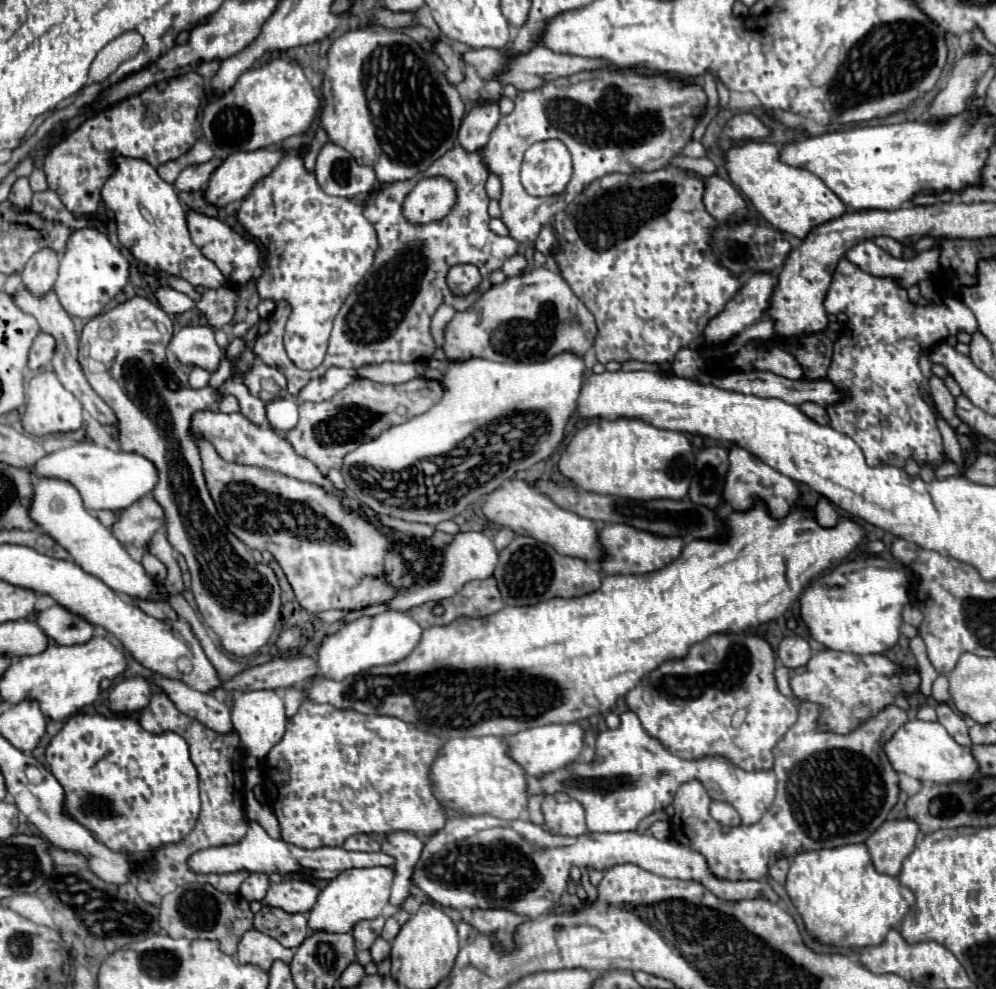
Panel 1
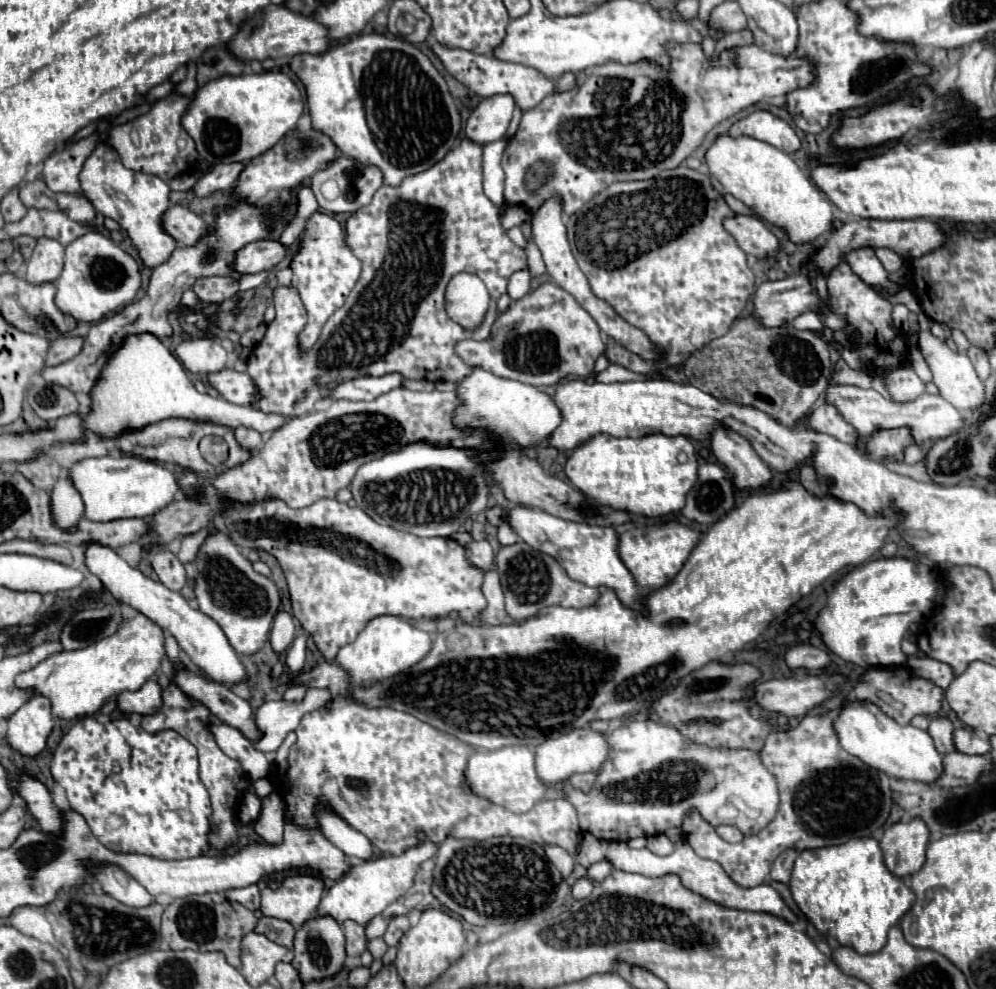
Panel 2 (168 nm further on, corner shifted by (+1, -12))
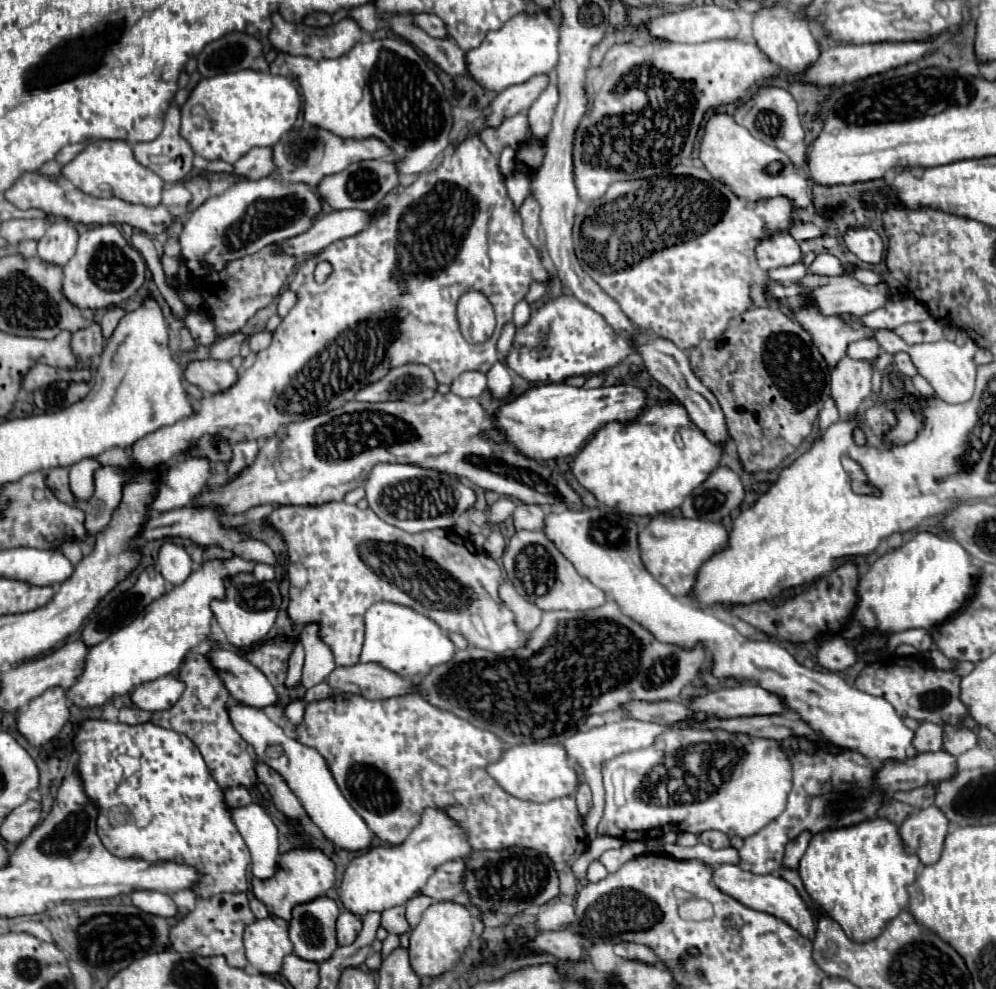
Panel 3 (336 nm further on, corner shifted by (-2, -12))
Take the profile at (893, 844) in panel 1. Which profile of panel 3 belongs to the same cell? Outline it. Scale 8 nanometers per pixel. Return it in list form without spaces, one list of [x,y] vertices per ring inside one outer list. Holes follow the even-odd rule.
[[[928,807],[910,815],[900,825],[900,835],[906,843],[908,853],[916,853],[924,865],[930,865],[940,859],[948,827],[948,817],[944,817],[940,809]]]

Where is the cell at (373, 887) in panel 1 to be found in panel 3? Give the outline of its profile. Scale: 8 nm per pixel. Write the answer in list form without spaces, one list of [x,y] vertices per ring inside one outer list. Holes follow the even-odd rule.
[[[426,809],[422,821],[410,831],[400,845],[380,845],[354,857],[344,871],[340,885],[340,901],[354,915],[364,917],[370,911],[384,911],[404,905],[428,881],[428,877],[446,861],[464,859],[472,853],[468,833],[440,809]]]

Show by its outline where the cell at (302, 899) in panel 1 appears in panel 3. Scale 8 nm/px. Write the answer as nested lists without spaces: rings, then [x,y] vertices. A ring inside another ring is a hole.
[[[290,849],[278,859],[276,873],[268,881],[260,881],[258,877],[252,879],[252,891],[258,901],[262,901],[268,911],[272,911],[276,917],[290,921],[292,907],[300,903],[308,903],[320,895],[326,895],[326,891],[336,881],[336,865],[328,855],[324,855],[320,849]]]

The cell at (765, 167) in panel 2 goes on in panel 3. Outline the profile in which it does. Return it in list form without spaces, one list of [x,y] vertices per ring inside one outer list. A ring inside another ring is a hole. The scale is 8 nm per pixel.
[[[714,113],[706,121],[704,137],[700,139],[700,161],[712,177],[716,177],[720,183],[724,183],[740,199],[758,201],[758,199],[766,199],[766,197],[784,195],[784,197],[792,199],[796,207],[808,207],[812,203],[812,199],[808,197],[808,191],[806,191],[806,177],[798,171],[798,167],[792,165],[790,159],[776,147],[770,147],[768,143],[752,137],[748,133],[748,129],[738,125],[726,113]],[[772,161],[784,163],[782,173],[776,177],[766,173],[766,165]]]

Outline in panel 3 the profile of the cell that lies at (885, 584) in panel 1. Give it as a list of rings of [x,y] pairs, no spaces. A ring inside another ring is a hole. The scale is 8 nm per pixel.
[[[928,531],[916,533],[902,547],[880,557],[858,583],[858,605],[850,627],[842,633],[848,639],[866,631],[894,633],[914,627],[932,629],[958,613],[974,593],[980,567],[970,553],[956,541]]]

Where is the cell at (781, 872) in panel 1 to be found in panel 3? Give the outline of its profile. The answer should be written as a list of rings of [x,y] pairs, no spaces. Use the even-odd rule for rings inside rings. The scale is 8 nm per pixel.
[[[802,831],[794,841],[790,841],[790,843],[786,845],[784,867],[790,867],[790,869],[796,869],[796,867],[798,867],[798,861],[800,861],[800,857],[806,853],[806,847],[808,847],[810,837],[812,837],[810,831]]]

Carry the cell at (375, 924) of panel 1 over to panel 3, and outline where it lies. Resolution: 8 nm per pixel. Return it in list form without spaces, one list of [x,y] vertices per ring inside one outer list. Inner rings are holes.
[[[342,911],[338,921],[336,921],[336,939],[338,939],[338,945],[350,945],[350,943],[354,943],[354,939],[356,939],[360,929],[362,929],[362,919],[356,917],[350,911]]]

